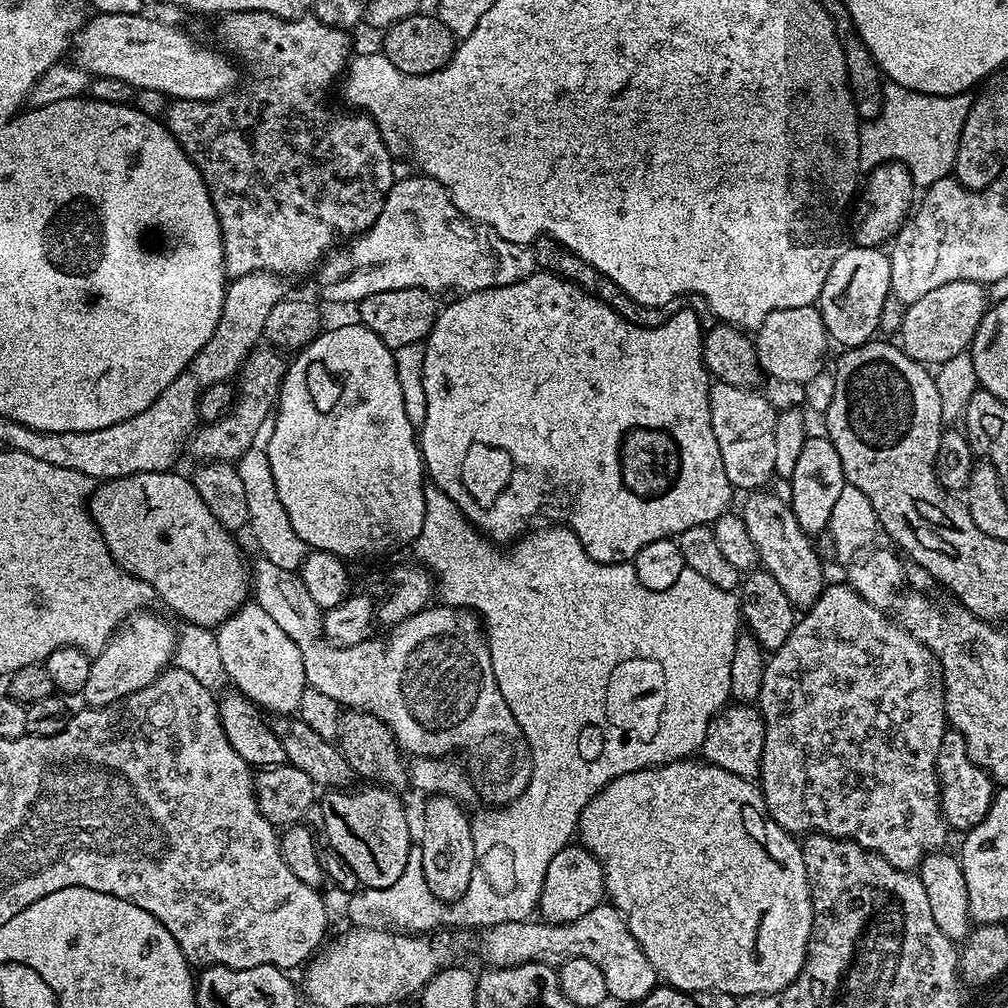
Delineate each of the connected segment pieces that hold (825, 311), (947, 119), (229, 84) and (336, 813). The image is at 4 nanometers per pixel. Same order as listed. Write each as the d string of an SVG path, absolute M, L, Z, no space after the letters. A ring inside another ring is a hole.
M859 246L845 247L840 257L830 266L830 274L826 274L826 282L820 291L818 307L822 314L822 322L826 326L829 337L841 345L841 349L857 348L868 343L880 332L879 319L881 317L882 302L891 293L890 262L888 252L880 248L862 248Z
M888 82L884 85L884 101L880 113L860 129L860 167L864 170L880 164L903 164L912 176L913 185L926 190L934 182L945 179L955 169L962 126L972 108L968 92L957 96L931 96Z
M102 12L93 17L93 20L92 17L85 19L83 28L76 33L70 45L71 59L77 66L88 71L89 77L118 78L132 85L133 89L158 90L165 97L178 100L216 100L237 87L237 65L228 64L229 57L223 51L215 52L204 44L195 44L182 29L175 28L172 24L151 20L148 14L131 16Z
M364 786L358 792L352 791L330 790L321 797L326 838L364 888L395 888L406 868L408 851L414 846L414 832L412 836L404 806L391 789Z

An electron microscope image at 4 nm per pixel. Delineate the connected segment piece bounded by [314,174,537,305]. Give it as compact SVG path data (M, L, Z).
M423 174L415 175L408 176L405 180L397 179L388 191L382 214L378 214L374 224L361 236L337 247L319 265L314 279L320 283L322 299L329 300L332 304L355 305L370 298L370 294L407 288L421 288L433 294L441 294L447 288L457 288L457 293L467 294L510 286L537 271L536 253L531 247L506 242L492 228L469 220L457 210L448 191L436 179Z

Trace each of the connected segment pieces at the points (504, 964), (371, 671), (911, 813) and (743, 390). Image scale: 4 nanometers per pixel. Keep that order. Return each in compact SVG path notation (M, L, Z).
M602 902L594 910L590 910L590 914L582 914L582 918L569 924L549 924L547 922L535 924L534 921L535 919L529 918L487 925L483 929L485 931L484 948L488 951L487 963L498 968L509 968L515 964L559 966L565 964L570 958L586 958L590 962L594 962L594 966L598 966L598 970L602 970L602 978L606 978L606 990L609 997L613 1001L621 1000L622 1003L632 1004L632 1006L639 1005L640 1001L646 998L646 994L650 994L650 990L656 988L658 977L654 966L650 964L650 958L642 952L642 946L638 946L634 934L630 934L628 921L624 919L620 909L611 903Z
M257 555L256 558L254 564L252 565L251 563L250 566L250 588L253 601L262 610L265 610L271 619L294 642L294 645L298 646L298 650L302 654L302 662L305 663L307 687L314 690L322 690L322 694L327 694L329 698L334 698L334 702L338 702L345 709L374 714L374 718L378 718L392 731L396 743L400 745L401 749L409 757L435 756L437 758L448 758L456 754L452 752L461 752L464 755L462 764L468 773L468 779L472 782L475 795L477 797L481 796L488 803L488 806L507 806L524 793L532 777L532 751L528 748L524 732L518 726L514 714L510 714L510 706L506 706L506 698L502 698L502 690L498 690L498 682L494 682L494 666L490 662L490 650L488 649L485 633L482 631L482 620L477 613L467 608L454 608L451 606L439 606L440 608L435 608L435 606L429 606L423 608L421 612L416 612L413 616L408 617L407 620L401 620L399 624L395 625L389 631L392 633L389 634L388 641L385 644L380 640L376 640L376 638L369 638L362 641L361 644L340 647L335 643L325 642L322 639L322 609L315 604L314 599L310 596L310 592L306 590L306 586L303 585L299 575L274 565L264 555Z
M846 582L829 583L824 593L797 619L794 630L782 646L778 646L767 657L762 674L762 690L758 707L764 718L764 741L762 742L762 762L758 787L764 796L768 813L793 834L808 834L813 830L836 836L840 840L853 840L858 846L876 852L895 868L916 870L921 860L930 852L937 851L940 844L940 776L936 772L938 746L946 731L944 715L944 689L938 675L938 665L932 651L918 638L914 638L895 619L887 620L885 613L876 608L866 598L862 598Z
M723 382L713 383L708 389L714 438L718 438L718 450L722 454L726 478L736 490L763 489L767 485L764 483L776 476L774 426L778 412L777 409L772 409L772 404L766 397L752 391L756 390Z

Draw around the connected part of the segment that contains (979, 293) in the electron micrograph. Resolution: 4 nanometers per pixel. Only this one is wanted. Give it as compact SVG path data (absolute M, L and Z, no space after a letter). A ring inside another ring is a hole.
M959 280L922 294L918 302L907 305L898 331L899 347L910 358L925 366L939 366L956 354L969 351L972 339L990 307L989 289L978 282Z

